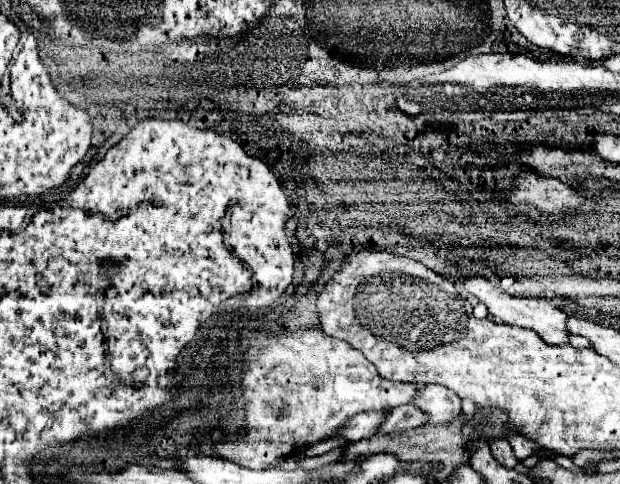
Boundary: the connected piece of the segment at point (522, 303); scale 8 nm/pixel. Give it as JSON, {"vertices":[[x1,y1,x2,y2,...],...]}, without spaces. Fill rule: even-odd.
{"vertices":[[466,277,466,279,462,279,462,287,466,289,466,293,478,297,478,301,488,307,488,313,492,315,494,321,506,323,506,325,512,325,512,327,532,329,548,345,564,345,568,341,566,313,562,313,560,309,552,307,548,301,532,297,532,295,510,295,510,293,504,293,504,291,500,291,496,285,492,285,484,277]]}

